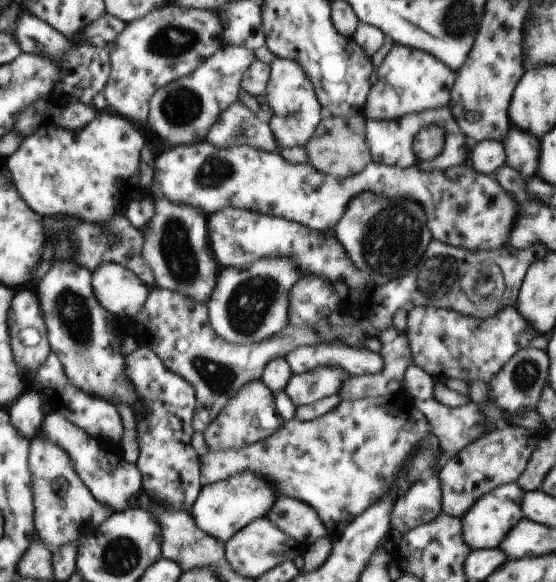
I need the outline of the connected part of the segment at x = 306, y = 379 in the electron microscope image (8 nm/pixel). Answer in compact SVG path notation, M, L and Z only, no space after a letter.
M324 366L304 374L293 374L284 392L296 407L312 404L321 398L338 395L342 381L348 377L342 370Z

